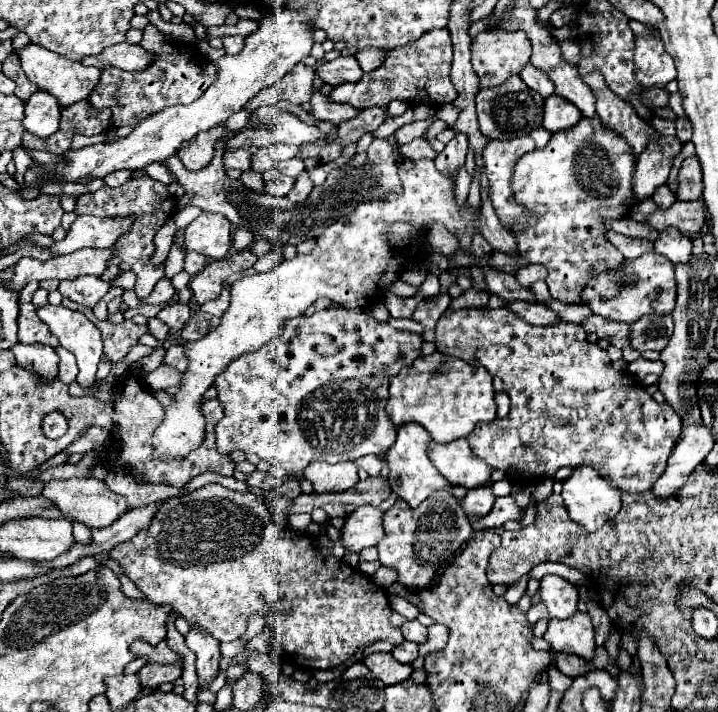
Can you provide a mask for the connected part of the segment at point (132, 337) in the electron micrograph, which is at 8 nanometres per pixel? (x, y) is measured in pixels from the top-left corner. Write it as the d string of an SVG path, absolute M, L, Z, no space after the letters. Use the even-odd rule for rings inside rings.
M67 304L67 308L71 310L79 310L83 312L91 322L95 322L95 326L101 330L103 334L103 355L105 355L113 364L123 360L123 356L129 354L131 346L135 346L139 342L139 338L143 334L147 334L147 324L135 324L133 320L123 320L121 324L115 322L99 322L93 316L93 310L81 306L81 304Z

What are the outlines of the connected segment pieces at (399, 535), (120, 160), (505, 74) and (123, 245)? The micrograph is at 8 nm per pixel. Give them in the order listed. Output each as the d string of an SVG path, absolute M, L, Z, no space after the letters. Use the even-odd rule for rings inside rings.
M447 492L431 494L423 504L411 508L405 500L397 500L393 508L385 512L383 518L385 538L377 544L379 562L387 568L397 570L397 582L411 588L415 576L423 566L433 564L433 560L451 560L457 556L459 548L471 538L473 528L461 508L461 504Z
M309 4L305 10L277 10L273 14L267 14L261 22L257 32L245 38L245 48L237 56L221 56L215 60L219 72L217 80L207 88L207 92L195 100L189 106L171 106L165 108L147 120L143 120L127 138L121 138L113 144L93 144L79 150L67 150L59 156L59 162L33 162L31 168L25 172L23 186L33 188L39 178L49 182L49 178L59 178L61 182L77 182L81 178L105 178L107 174L119 172L119 170L139 170L153 162L163 162L167 156L173 156L179 152L183 142L189 142L197 136L201 130L209 130L219 122L225 122L233 112L241 110L257 92L263 88L275 84L279 78L283 78L287 72L293 70L297 62L301 62L305 56L309 56L313 38L309 24L311 18L317 16L317 4Z
M483 30L473 38L471 44L471 62L479 76L479 88L491 88L503 84L509 76L519 74L521 68L529 62L531 56L531 42L523 30Z
M145 176L139 180L127 180L123 186L119 188L107 188L103 186L101 190L93 192L93 194L85 194L77 198L77 206L75 206L75 214L91 214L91 216L99 216L99 218L131 218L133 224L131 228L119 236L119 242L113 244L113 252L115 258L119 258L121 262L125 262L125 266L129 266L135 276L137 276L137 286L135 286L135 294L143 300L153 292L153 286L165 276L165 262L163 264L151 264L151 256L155 254L155 244L153 238L159 232L159 228L163 228L163 224L175 216L177 212L177 200L175 196L171 196L165 188L165 184Z

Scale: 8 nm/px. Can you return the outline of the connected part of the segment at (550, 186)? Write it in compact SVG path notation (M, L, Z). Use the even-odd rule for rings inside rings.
M581 118L573 128L553 134L543 150L527 152L515 164L515 198L539 216L537 224L519 222L515 226L519 232L525 228L517 236L517 250L531 264L543 264L549 270L547 286L555 300L579 302L579 292L593 270L613 270L623 262L621 252L603 236L603 220L627 214L623 200L631 198L633 166L631 146L607 132L597 118Z

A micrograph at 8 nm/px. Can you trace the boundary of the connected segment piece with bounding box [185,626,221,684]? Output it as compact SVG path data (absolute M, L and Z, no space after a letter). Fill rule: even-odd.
M193 628L185 634L185 642L187 646L197 654L197 674L199 674L199 684L211 682L213 676L219 670L219 642L211 636L207 636L207 632L199 632L199 628Z

